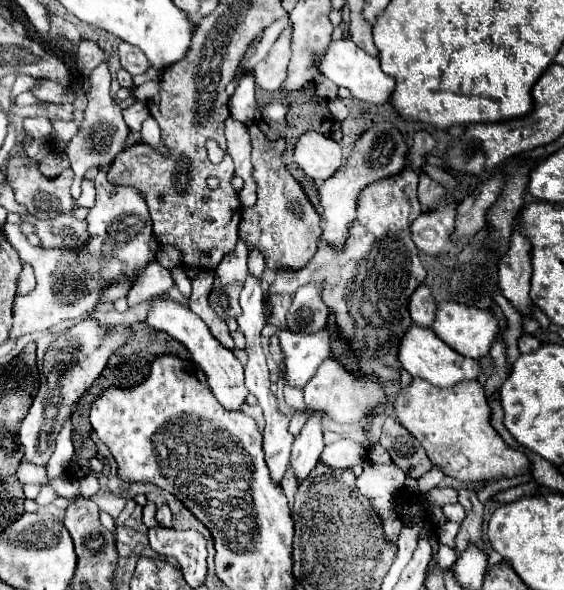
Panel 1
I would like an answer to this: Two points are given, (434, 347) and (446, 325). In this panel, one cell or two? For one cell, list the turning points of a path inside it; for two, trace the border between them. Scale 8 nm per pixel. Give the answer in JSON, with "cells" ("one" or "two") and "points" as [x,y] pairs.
{"cells":"two","points":[[431,328],[442,342],[445,342],[458,354],[474,360],[481,359]]}

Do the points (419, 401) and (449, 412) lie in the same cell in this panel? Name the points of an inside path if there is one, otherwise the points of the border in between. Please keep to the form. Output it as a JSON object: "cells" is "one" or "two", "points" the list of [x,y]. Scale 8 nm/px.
{"cells":"one","points":[[423,400]]}

